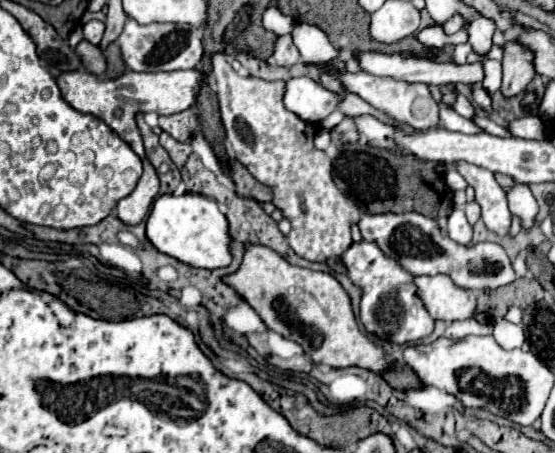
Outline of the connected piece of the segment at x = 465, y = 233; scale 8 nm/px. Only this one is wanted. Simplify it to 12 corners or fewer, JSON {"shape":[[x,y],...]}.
{"shape":[[455,207],[447,233],[453,241],[469,245],[473,227]]}

